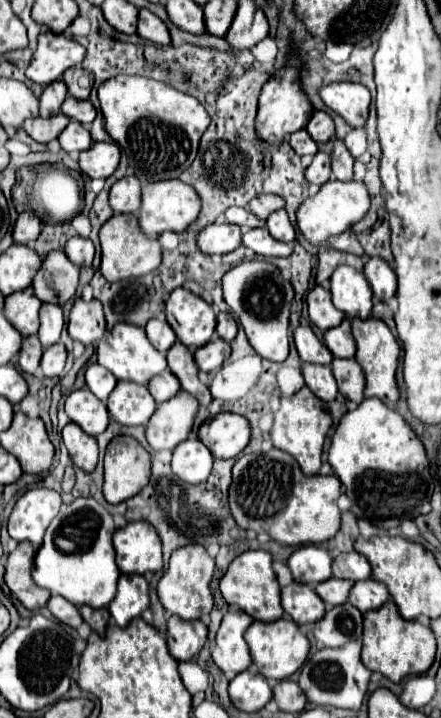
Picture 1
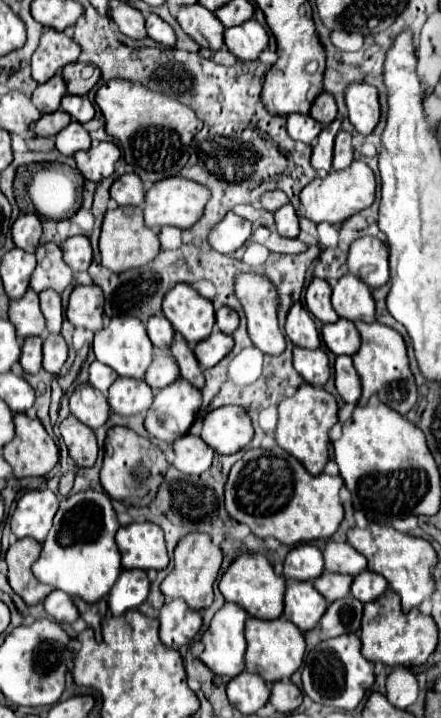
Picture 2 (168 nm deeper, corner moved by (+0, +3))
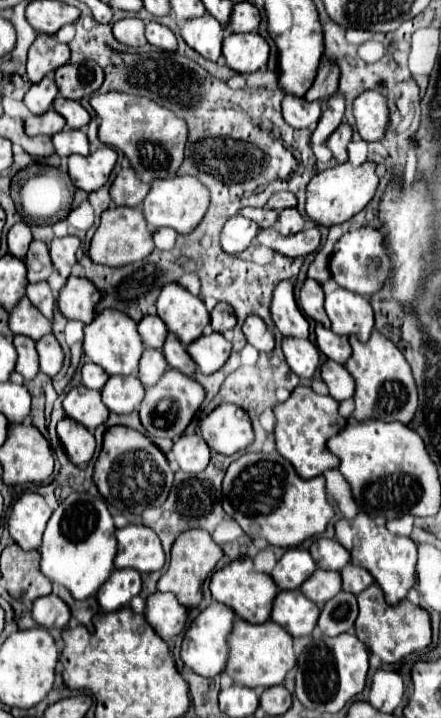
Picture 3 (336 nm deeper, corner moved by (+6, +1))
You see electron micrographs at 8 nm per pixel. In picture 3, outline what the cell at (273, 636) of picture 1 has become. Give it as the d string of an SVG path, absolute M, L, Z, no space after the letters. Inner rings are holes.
M237 619L233 623L231 633L227 635L229 645L229 659L225 665L225 673L243 687L253 689L267 689L271 685L281 685L285 675L295 667L295 653L293 653L293 637L283 631L275 621L265 621L261 625L247 623Z

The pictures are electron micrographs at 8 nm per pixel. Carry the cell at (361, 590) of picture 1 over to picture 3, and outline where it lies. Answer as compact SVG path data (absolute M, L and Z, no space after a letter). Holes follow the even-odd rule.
M359 565L343 567L341 579L343 579L343 591L353 595L359 595L363 589L367 589L373 583L373 577Z

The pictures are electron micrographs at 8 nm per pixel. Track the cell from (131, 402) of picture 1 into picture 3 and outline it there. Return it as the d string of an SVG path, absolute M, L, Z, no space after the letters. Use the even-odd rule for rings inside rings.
M113 375L105 383L105 387L101 389L101 395L103 395L103 403L107 405L109 411L131 413L143 401L145 391L143 391L143 385L137 377L133 377L133 375L127 375L127 377Z

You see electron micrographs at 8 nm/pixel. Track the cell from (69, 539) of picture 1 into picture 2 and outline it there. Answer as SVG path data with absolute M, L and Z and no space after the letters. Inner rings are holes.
M87 489L69 495L59 505L41 555L33 563L33 575L41 583L51 585L53 589L61 589L71 597L81 597L87 603L105 599L121 573L121 555L115 545L117 529L117 513L107 493Z

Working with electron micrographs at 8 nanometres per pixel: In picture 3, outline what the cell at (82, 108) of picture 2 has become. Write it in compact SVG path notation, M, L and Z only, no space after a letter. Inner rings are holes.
M57 97L53 103L53 109L65 117L69 129L81 129L91 121L91 115L79 101L71 101L71 99L67 101L63 97Z

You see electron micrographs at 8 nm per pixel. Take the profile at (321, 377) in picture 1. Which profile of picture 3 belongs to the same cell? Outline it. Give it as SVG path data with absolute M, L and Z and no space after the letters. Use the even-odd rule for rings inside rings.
M285 337L281 347L293 373L311 379L319 367L319 349L309 339L299 337Z

